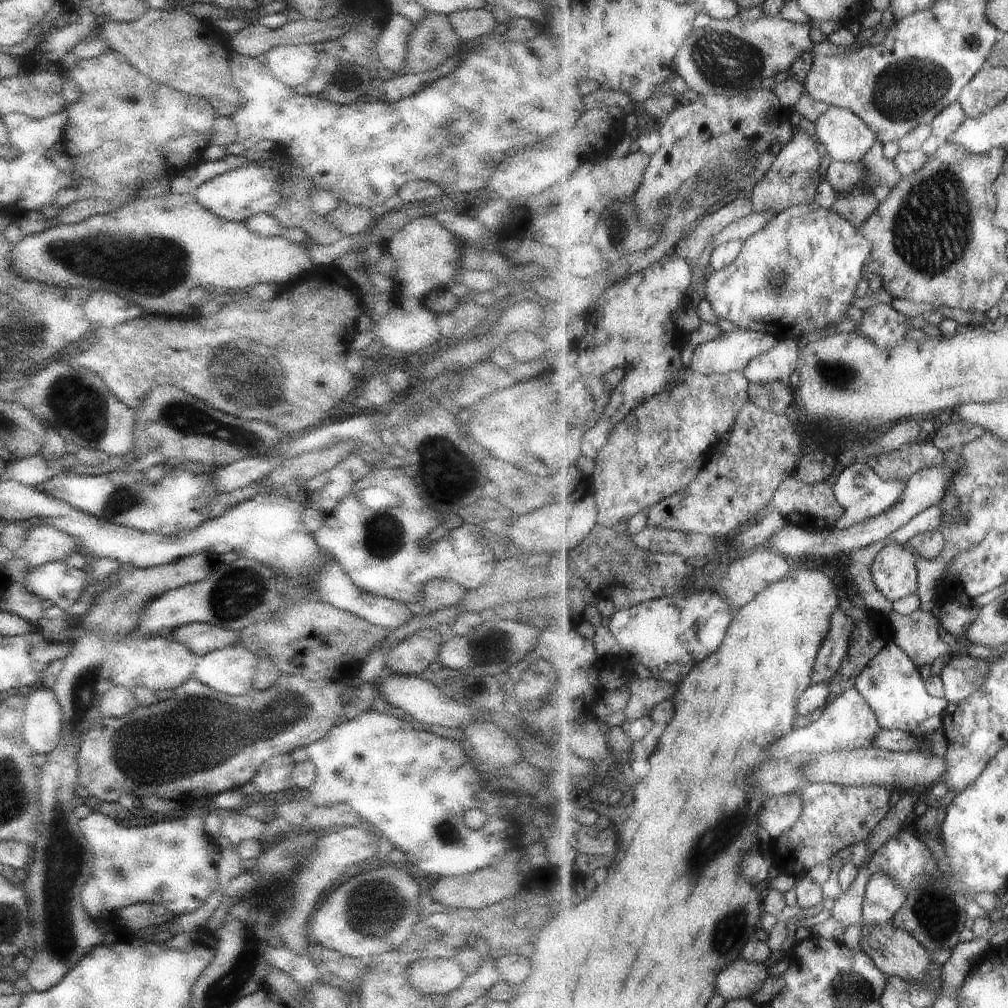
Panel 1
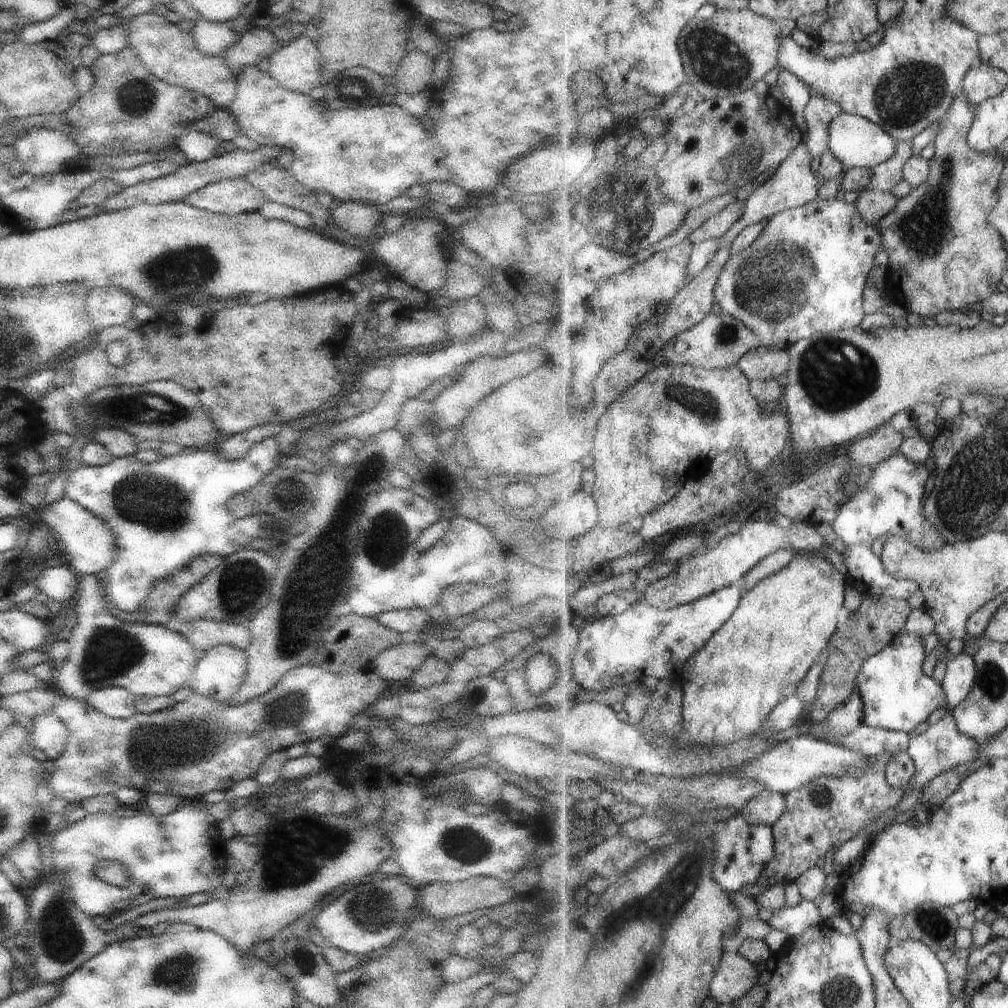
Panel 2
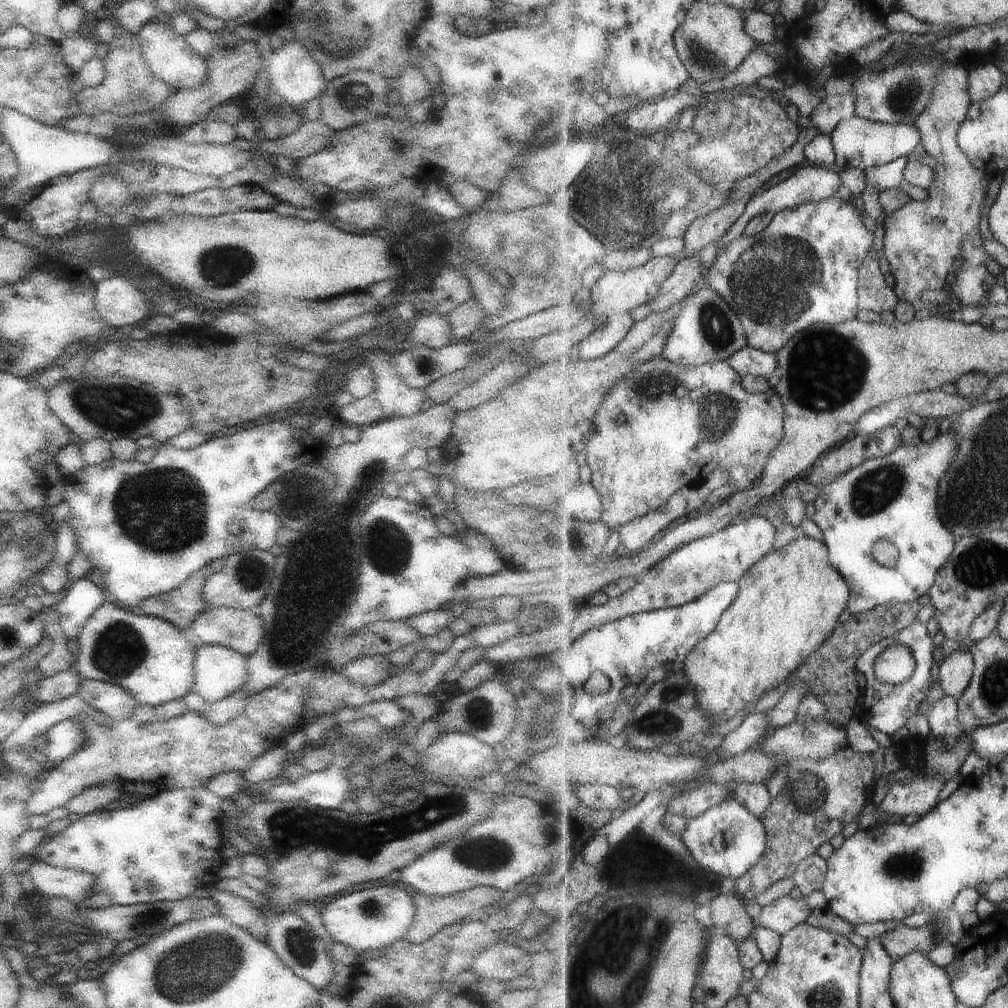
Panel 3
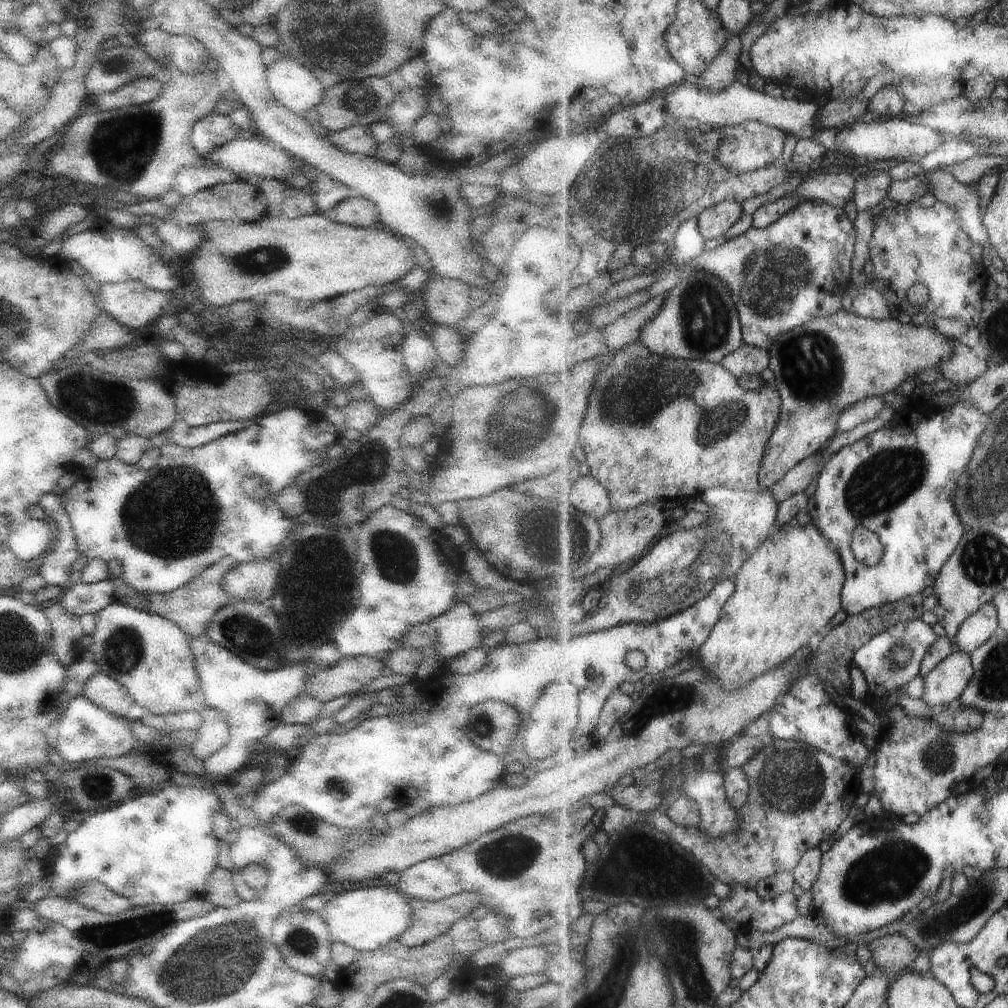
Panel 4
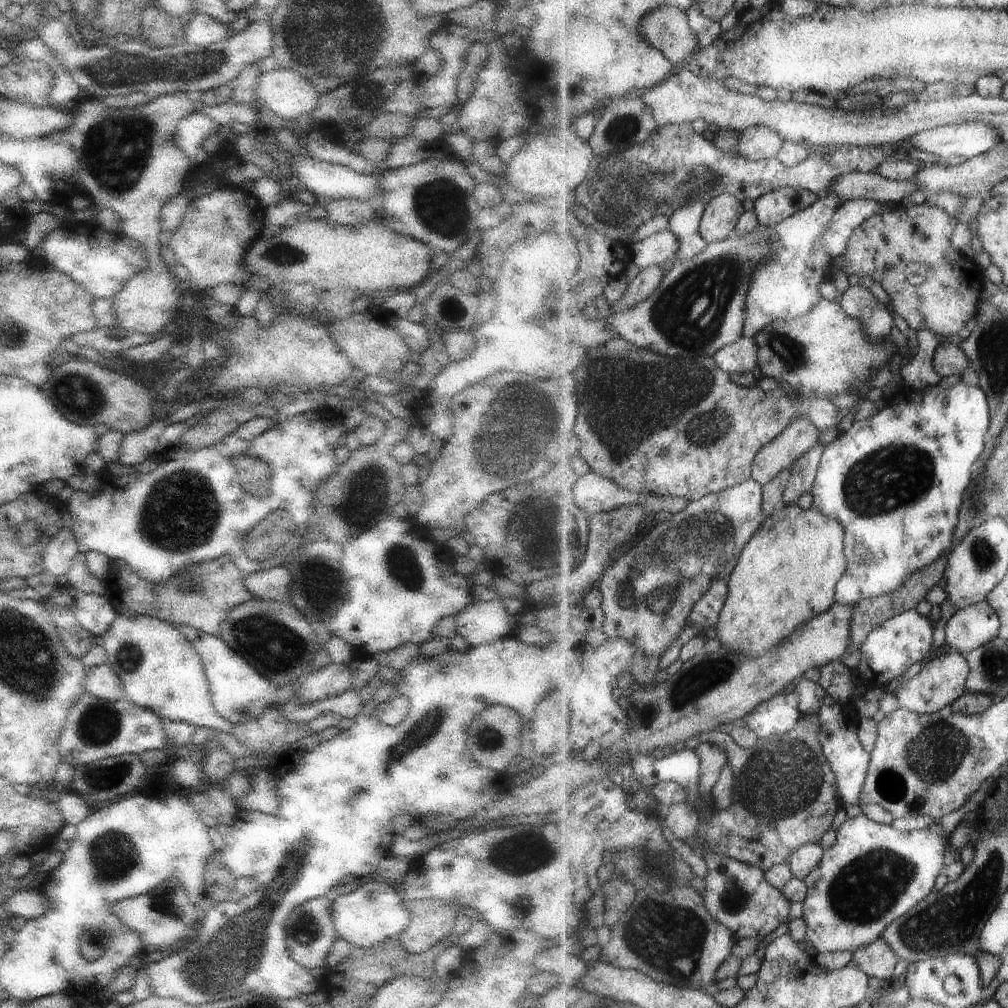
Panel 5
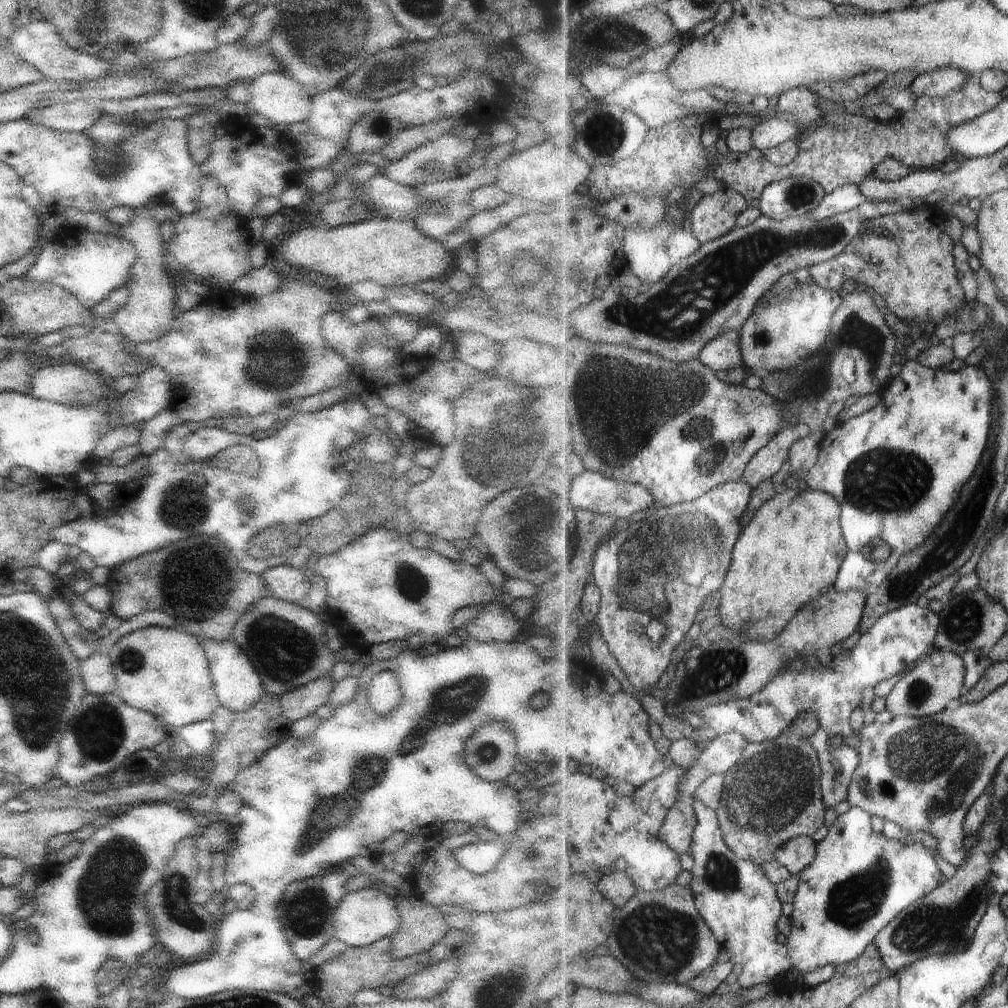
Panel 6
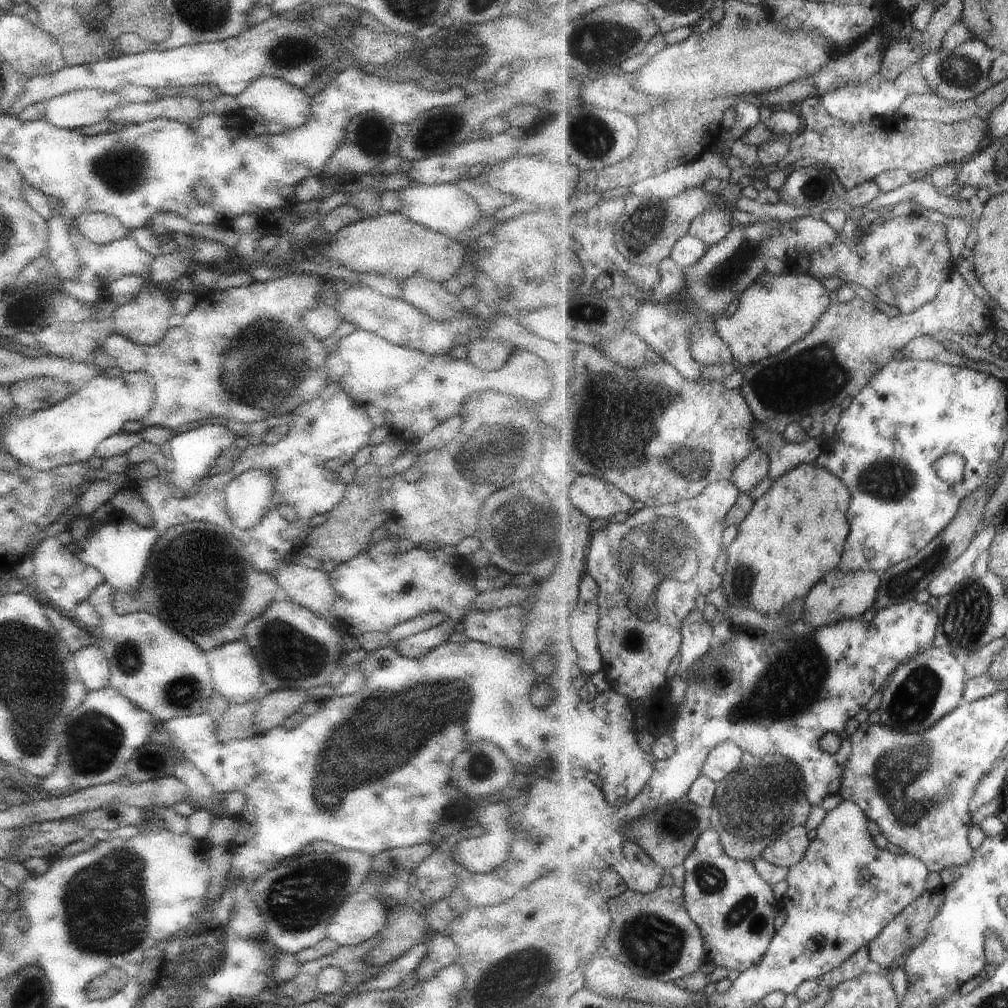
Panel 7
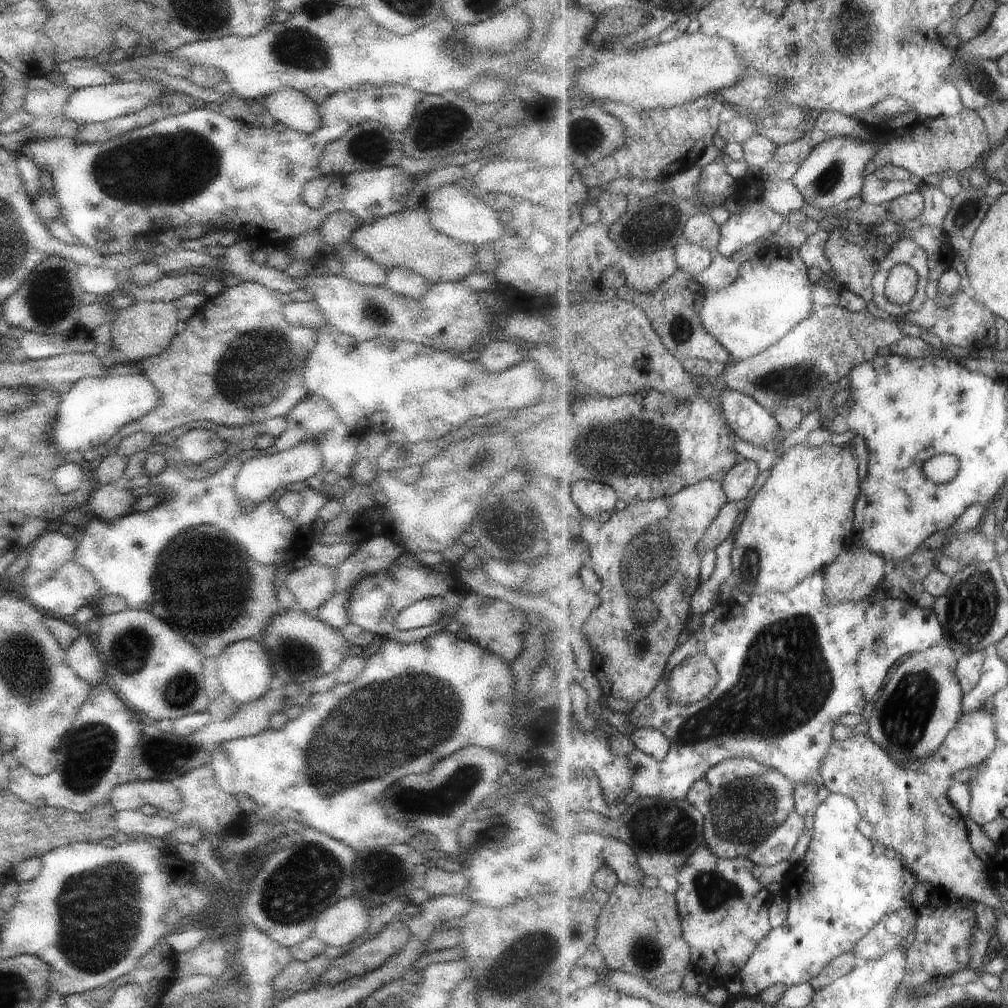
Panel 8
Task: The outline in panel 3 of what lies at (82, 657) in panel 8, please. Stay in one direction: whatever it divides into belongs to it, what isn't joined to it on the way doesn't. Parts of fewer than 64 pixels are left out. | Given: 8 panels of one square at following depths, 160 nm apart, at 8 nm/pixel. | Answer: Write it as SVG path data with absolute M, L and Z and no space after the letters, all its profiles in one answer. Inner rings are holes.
M81 679L76 693L83 702L113 721L131 718L137 705L121 686L95 679Z

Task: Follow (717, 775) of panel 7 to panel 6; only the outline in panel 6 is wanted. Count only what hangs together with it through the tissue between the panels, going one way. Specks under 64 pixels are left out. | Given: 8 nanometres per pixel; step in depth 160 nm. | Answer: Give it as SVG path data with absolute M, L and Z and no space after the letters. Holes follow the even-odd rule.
M736 731L721 734L706 744L699 754L695 765L689 769L685 780L679 786L679 799L693 797L695 790L707 778L714 775L726 774L737 762L741 761L749 740Z

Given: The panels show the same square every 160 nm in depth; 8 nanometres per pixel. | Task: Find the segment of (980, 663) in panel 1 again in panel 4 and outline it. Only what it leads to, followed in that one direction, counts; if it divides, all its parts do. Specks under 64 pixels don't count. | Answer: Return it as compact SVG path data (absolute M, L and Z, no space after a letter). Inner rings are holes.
M956 649L924 677L921 700L931 708L945 708L953 700L960 699L973 676L971 653Z

